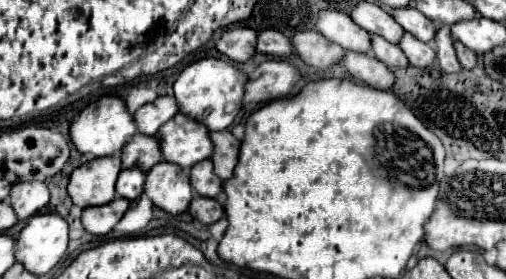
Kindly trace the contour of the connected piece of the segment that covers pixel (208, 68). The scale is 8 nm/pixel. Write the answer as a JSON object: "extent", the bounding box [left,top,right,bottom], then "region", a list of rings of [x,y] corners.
{"extent":[174,57,248,131],"region":[[[206,57],[192,65],[188,65],[174,83],[174,95],[178,99],[180,113],[196,117],[198,121],[208,123],[210,131],[228,129],[236,115],[242,109],[242,97],[246,91],[248,75],[240,71],[232,61],[224,61],[218,57]]]}

